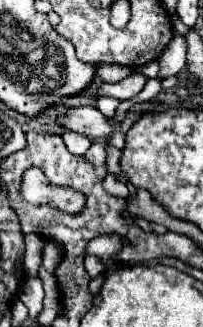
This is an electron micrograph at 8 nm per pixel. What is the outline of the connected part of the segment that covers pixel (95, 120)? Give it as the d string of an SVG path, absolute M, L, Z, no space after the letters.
M76 107L70 109L66 117L60 119L70 131L84 133L96 141L108 139L112 135L112 125L110 121L96 109L96 107Z

